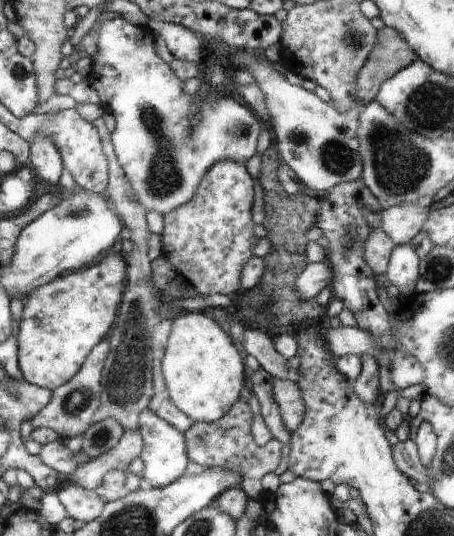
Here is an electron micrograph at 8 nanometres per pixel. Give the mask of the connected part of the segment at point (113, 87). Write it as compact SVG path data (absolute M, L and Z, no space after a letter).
M116 17L104 24L97 22L92 31L96 33L96 46L86 78L97 91L103 110L116 120L116 129L111 134L113 151L144 213L154 211L164 216L173 212L193 200L206 173L215 164L248 161L256 155L260 135L258 117L244 103L221 93L213 95L212 92L201 91L195 95L186 94L181 79L154 53L154 41L144 27Z

